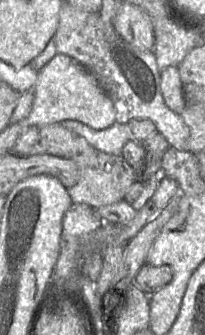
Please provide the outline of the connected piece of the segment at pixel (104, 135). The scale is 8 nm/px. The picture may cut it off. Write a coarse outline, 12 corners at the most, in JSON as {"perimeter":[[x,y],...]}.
{"perimeter":[[76,120],[61,124],[95,149],[121,155],[130,124],[96,130]]}

